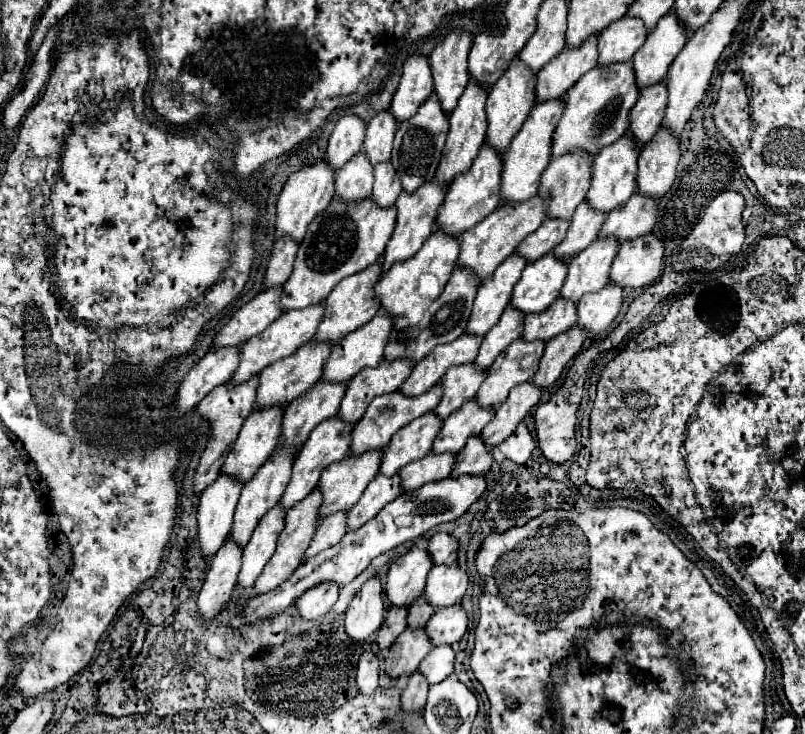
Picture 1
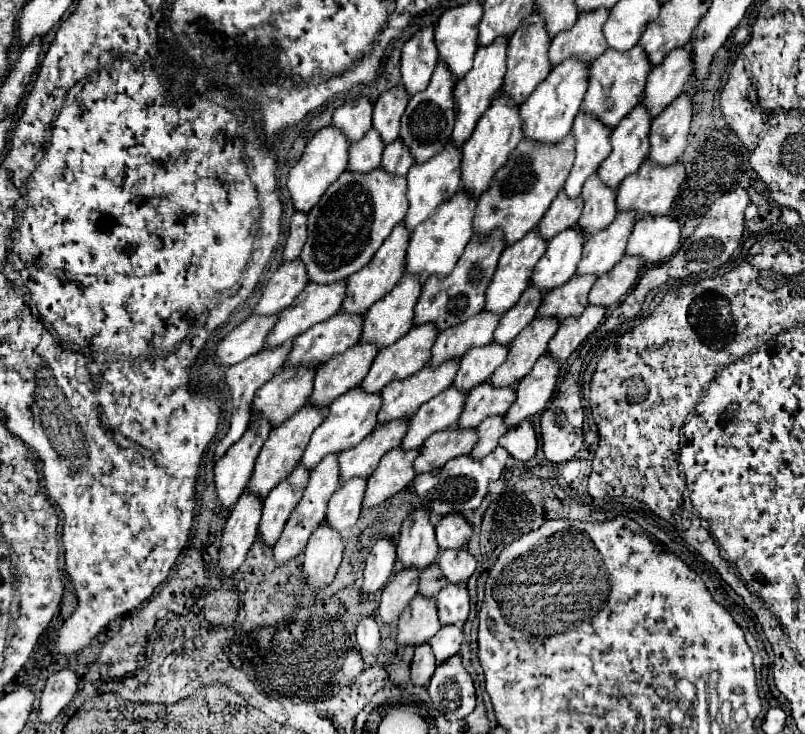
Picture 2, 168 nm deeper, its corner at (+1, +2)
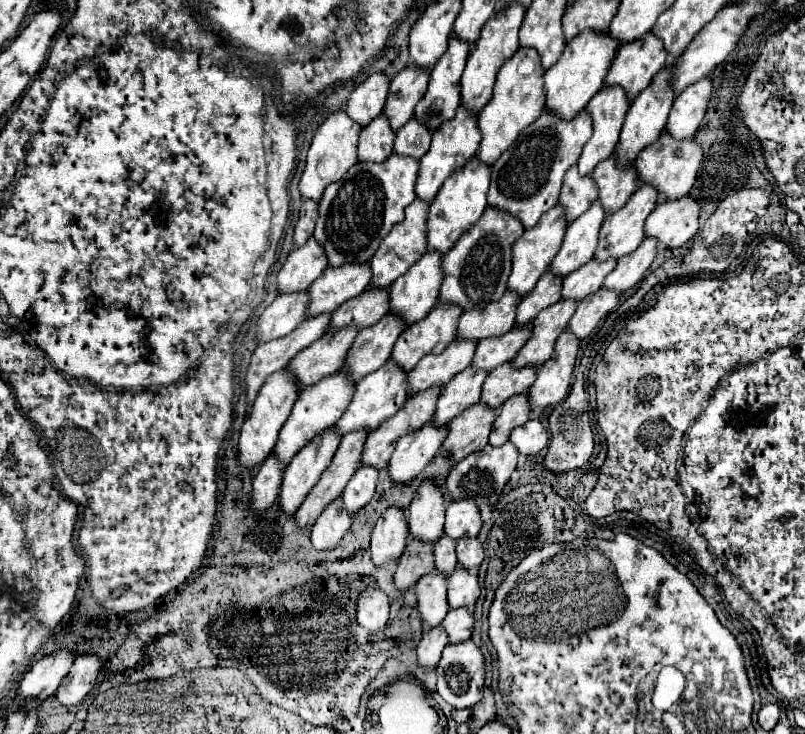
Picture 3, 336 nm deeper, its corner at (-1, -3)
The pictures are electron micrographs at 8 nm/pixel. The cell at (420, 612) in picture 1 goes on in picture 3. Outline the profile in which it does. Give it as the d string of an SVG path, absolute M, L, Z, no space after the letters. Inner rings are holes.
M442 536L436 546L434 546L434 562L436 562L436 572L450 576L450 572L454 572L456 568L456 542L448 536Z

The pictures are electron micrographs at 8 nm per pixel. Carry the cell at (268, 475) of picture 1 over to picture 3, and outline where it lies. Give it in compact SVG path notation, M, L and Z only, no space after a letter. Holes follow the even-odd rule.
M340 370L330 374L330 378L322 378L316 386L310 386L310 388L302 390L296 404L294 404L294 408L292 408L292 414L288 416L286 424L280 430L278 442L276 442L274 450L272 450L272 456L278 458L280 464L288 466L290 460L298 454L298 450L302 450L308 442L312 442L320 432L334 426L334 422L344 414L346 406L350 404L352 394L354 394L354 384L350 384L342 376Z

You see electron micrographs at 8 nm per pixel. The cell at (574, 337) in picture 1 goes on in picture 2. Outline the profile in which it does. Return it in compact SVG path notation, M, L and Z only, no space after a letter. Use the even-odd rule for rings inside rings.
M588 305L580 317L568 317L568 321L562 321L560 329L550 339L548 345L552 357L556 357L558 361L568 359L570 353L598 327L598 323L602 323L604 313L606 313L604 307Z

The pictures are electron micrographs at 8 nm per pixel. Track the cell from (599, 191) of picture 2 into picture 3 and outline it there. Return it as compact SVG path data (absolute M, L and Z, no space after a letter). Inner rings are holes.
M614 158L600 162L594 168L592 178L598 186L598 202L602 204L604 212L616 212L622 208L638 188L634 168L628 166L626 170L618 170Z

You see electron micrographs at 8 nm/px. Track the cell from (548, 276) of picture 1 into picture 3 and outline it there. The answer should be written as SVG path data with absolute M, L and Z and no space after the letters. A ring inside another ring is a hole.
M594 202L594 206L590 206L590 210L582 214L582 218L576 218L572 224L568 224L562 248L552 260L550 272L564 278L570 272L578 270L580 266L584 266L586 262L590 262L596 250L598 230L602 226L602 220L604 220L604 210L600 202Z

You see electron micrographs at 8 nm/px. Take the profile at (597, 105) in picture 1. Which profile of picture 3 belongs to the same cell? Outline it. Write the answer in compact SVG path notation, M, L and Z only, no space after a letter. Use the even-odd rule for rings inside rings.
M644 34L638 42L630 42L616 50L616 56L608 68L604 86L620 86L626 98L636 98L650 86L654 74L668 62L668 54L662 42L654 34Z

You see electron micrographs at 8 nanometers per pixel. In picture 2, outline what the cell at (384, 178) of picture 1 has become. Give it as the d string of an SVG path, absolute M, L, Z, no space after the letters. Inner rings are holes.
M396 139L392 143L386 145L384 155L382 155L382 169L394 175L406 175L408 169L412 167L414 157L410 153L410 149L404 145L404 141Z

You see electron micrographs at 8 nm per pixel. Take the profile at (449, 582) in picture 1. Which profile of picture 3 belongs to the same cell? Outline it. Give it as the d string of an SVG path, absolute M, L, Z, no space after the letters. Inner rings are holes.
M478 538L458 540L456 554L458 554L458 566L462 566L466 570L478 570L478 566L484 560L484 550L482 550L482 544Z

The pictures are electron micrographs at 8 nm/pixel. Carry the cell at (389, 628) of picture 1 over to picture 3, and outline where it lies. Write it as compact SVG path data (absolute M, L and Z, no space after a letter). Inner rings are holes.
M410 540L406 544L404 554L400 556L394 572L394 584L400 592L410 590L424 574L434 570L434 556L432 546Z

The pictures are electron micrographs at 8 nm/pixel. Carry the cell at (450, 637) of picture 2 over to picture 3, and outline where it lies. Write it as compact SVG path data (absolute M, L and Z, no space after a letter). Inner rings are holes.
M458 608L458 610L450 610L448 616L442 622L446 634L448 634L448 642L456 644L456 642L464 642L470 640L472 636L472 626L474 626L474 616L468 608Z

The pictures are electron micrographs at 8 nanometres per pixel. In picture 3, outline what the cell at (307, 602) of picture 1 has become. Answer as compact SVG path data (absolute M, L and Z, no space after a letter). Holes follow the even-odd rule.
M342 498L334 500L332 504L326 506L322 516L312 526L312 536L310 536L312 546L316 550L336 548L340 540L346 536L346 532L350 530L350 524L352 524L352 518L342 506Z

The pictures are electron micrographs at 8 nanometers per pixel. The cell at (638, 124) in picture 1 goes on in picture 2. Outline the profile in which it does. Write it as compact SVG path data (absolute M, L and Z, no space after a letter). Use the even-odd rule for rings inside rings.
M692 41L678 49L672 49L664 57L664 61L650 71L644 91L644 103L652 117L660 115L660 111L684 91L686 83L692 77L692 71Z

